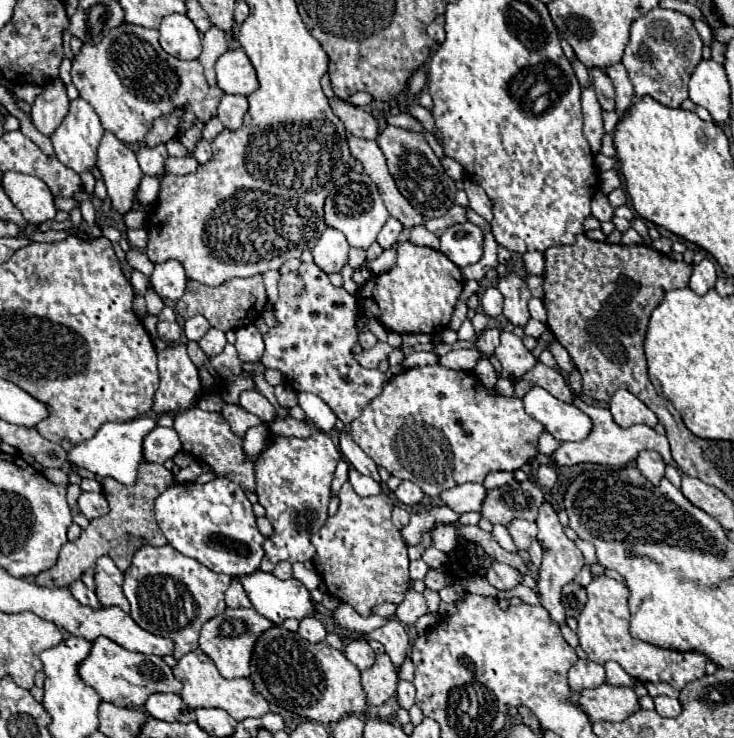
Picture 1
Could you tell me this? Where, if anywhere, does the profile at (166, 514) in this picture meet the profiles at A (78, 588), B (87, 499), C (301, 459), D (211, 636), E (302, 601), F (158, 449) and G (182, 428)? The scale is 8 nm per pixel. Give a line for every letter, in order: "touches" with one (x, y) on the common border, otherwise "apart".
A: apart
B: apart
C: touches (263, 548)
D: apart
E: touches (246, 574)
F: apart
G: touches (233, 482)

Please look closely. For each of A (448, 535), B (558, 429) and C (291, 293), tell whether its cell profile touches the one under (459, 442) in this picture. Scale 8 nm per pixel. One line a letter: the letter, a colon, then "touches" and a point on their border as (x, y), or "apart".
A: apart
B: touches (532, 416)
C: touches (370, 401)

